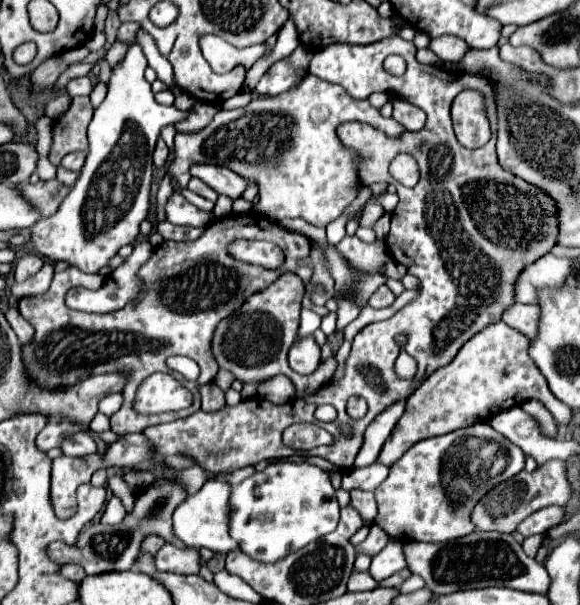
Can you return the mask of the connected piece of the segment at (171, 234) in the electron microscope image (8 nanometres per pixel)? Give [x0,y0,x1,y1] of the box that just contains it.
[156,221,206,241]

